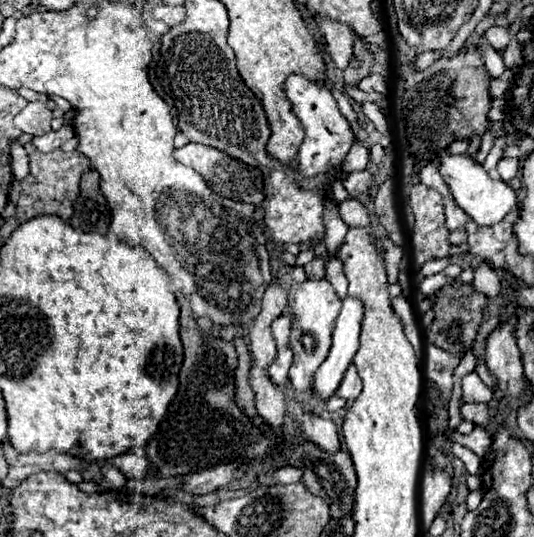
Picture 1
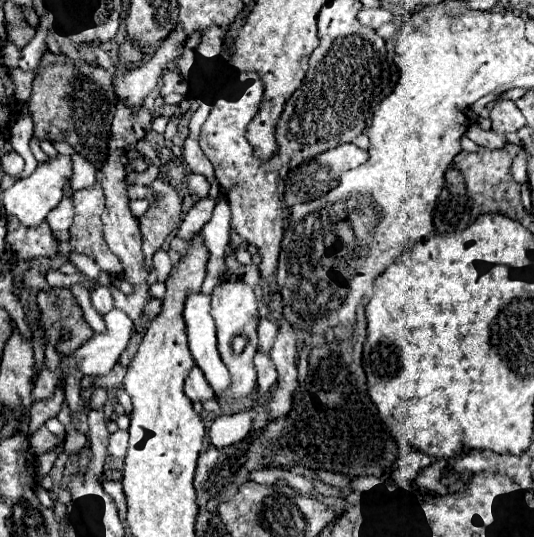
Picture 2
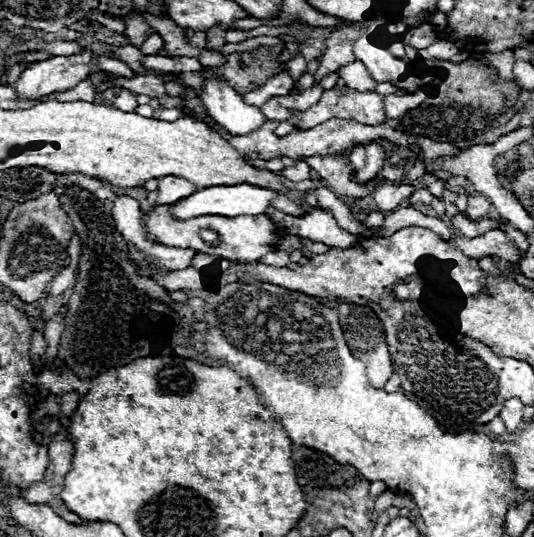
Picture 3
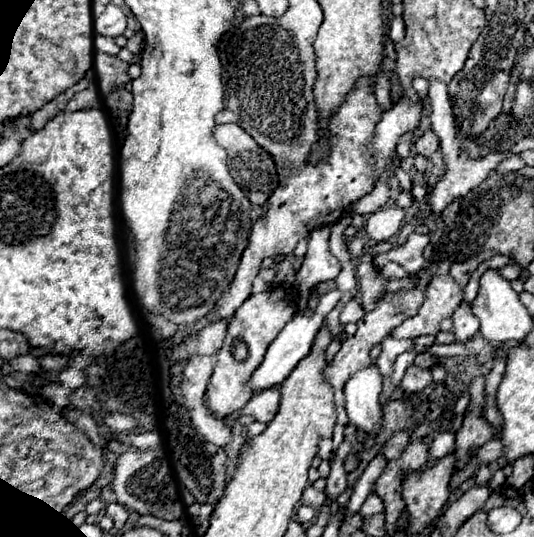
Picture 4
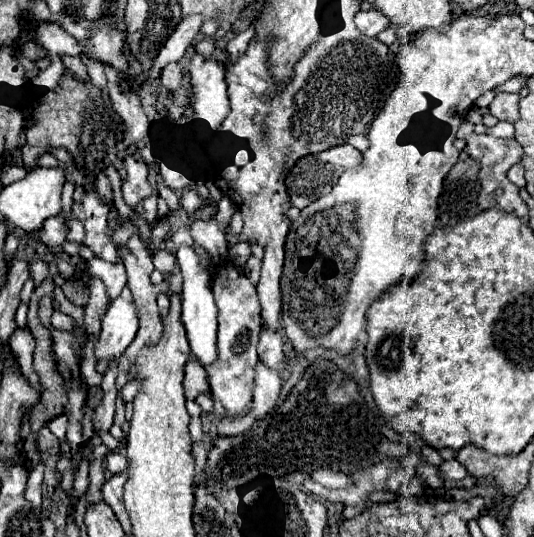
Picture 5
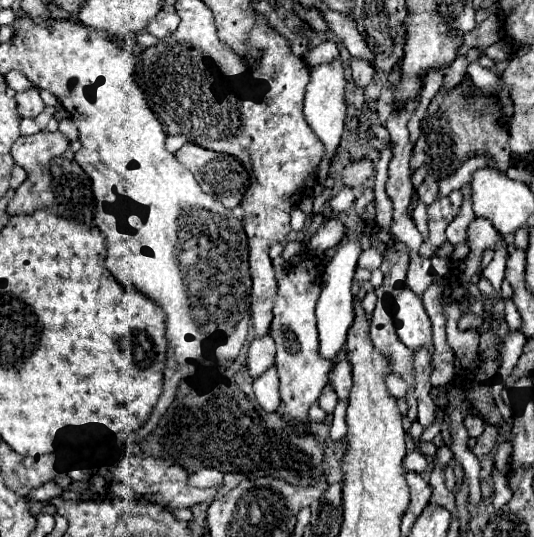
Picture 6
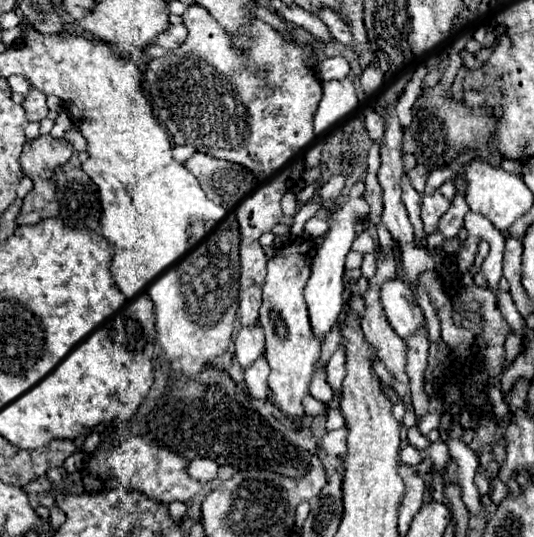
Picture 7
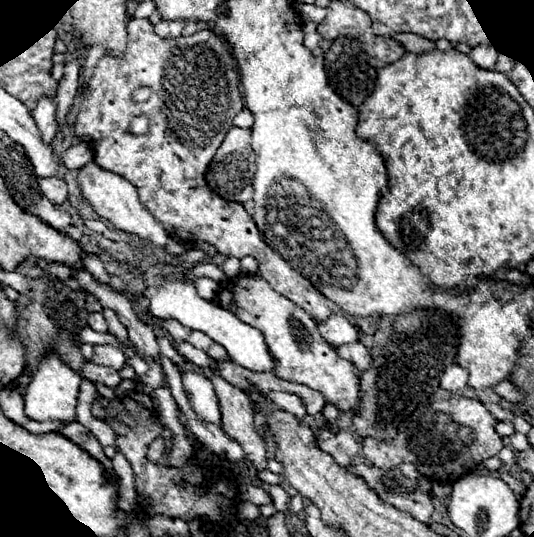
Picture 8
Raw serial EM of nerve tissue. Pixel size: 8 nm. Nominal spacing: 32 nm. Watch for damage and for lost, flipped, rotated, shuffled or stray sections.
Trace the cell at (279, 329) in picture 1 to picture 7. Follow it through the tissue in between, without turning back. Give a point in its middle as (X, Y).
(250, 343)

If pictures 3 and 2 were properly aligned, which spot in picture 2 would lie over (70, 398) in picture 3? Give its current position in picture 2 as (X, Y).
(419, 458)

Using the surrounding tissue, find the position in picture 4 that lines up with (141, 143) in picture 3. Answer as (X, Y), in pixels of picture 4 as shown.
(285, 459)

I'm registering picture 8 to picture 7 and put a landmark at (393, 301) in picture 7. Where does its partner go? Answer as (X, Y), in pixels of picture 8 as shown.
(201, 393)

